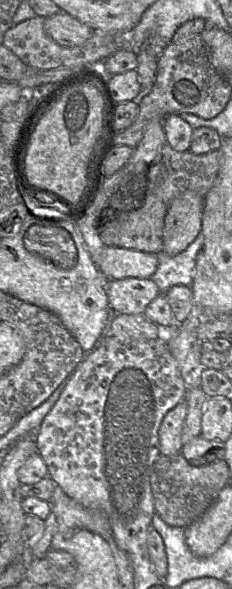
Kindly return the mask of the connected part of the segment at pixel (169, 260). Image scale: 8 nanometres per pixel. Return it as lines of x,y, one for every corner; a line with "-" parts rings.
200,231
195,240
181,253
175,256
170,256
162,251
158,253
159,265
151,279
161,293
165,293
174,285
192,285
197,255
203,242
204,234

